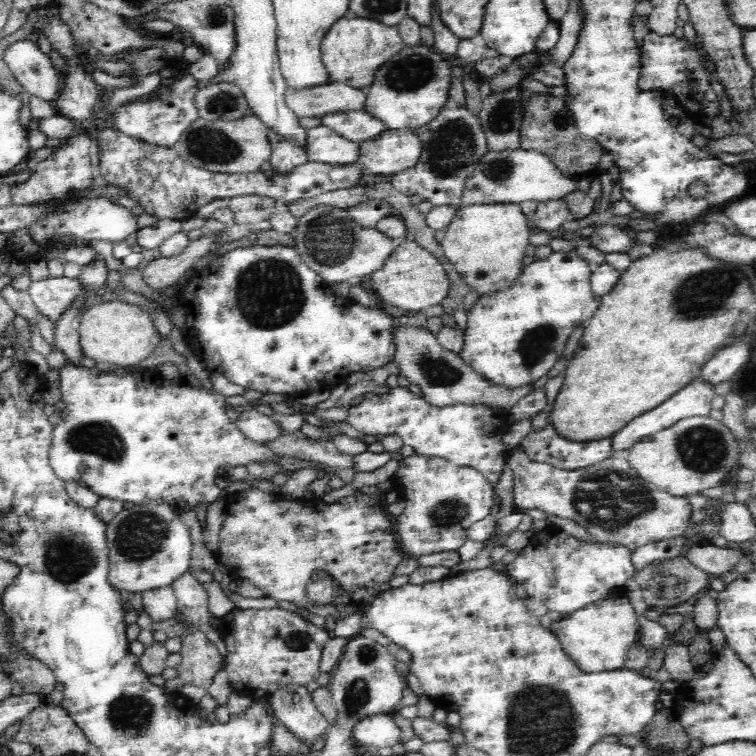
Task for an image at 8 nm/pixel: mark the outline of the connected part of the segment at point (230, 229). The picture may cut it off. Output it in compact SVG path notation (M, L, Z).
M269 220L246 222L246 224L226 225L224 230L218 230L212 235L203 234L188 243L177 255L160 257L152 260L144 268L144 279L154 287L162 290L178 282L185 270L193 269L194 264L210 250L226 246L230 242L258 235L272 229Z

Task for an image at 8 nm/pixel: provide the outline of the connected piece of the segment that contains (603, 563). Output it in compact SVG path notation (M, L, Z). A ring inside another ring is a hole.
M552 524L533 531L531 541L506 565L504 572L513 584L520 584L528 597L541 601L551 612L565 616L590 604L624 595L628 580L635 578L632 549L619 543L582 540ZM555 577L557 585L548 586L548 578Z

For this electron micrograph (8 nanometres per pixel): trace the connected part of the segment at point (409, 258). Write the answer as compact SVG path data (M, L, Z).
M406 240L396 245L384 259L382 266L369 275L374 288L386 304L402 310L424 311L430 306L440 304L447 296L448 269L422 245L414 240Z

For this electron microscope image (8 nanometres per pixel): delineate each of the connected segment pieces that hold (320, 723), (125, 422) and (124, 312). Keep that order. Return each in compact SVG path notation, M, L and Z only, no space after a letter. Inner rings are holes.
M284 685L271 694L270 700L277 716L294 735L315 741L329 730L329 723L317 710L312 691L306 685Z
M68 364L60 370L60 388L61 400L64 402L64 408L60 413L60 422L53 426L51 432L50 446L47 450L47 457L50 466L53 468L58 480L70 485L72 482L85 486L92 494L98 498L116 499L122 502L133 502L134 504L146 504L163 502L170 503L176 510L185 509L186 505L199 506L202 503L214 502L220 499L225 490L218 487L215 479L218 475L224 473L226 466L236 466L246 464L254 459L258 461L274 460L278 454L273 454L260 442L252 441L246 438L237 428L230 418L226 417L225 396L214 391L210 392L202 387L196 388L188 384L175 383L170 381L168 384L156 384L148 378L148 372L132 372L123 376L111 375L107 372L99 372L96 368L81 368L73 364ZM84 465L85 471L80 474L78 468Z
M118 301L98 302L92 304L80 314L77 326L78 346L81 354L95 363L115 364L122 367L136 366L148 358L160 344L157 332L147 314L139 308Z

